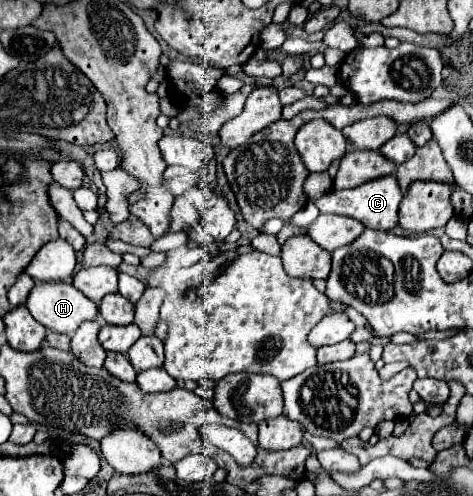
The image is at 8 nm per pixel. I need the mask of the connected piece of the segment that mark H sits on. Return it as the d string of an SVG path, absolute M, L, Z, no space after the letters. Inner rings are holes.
M36 281L32 291L30 291L30 295L28 295L26 307L32 313L32 317L38 323L42 323L46 329L50 329L54 333L64 333L64 335L72 335L80 327L80 323L98 317L98 305L94 301L84 297L70 283L60 283L60 281L58 283Z

